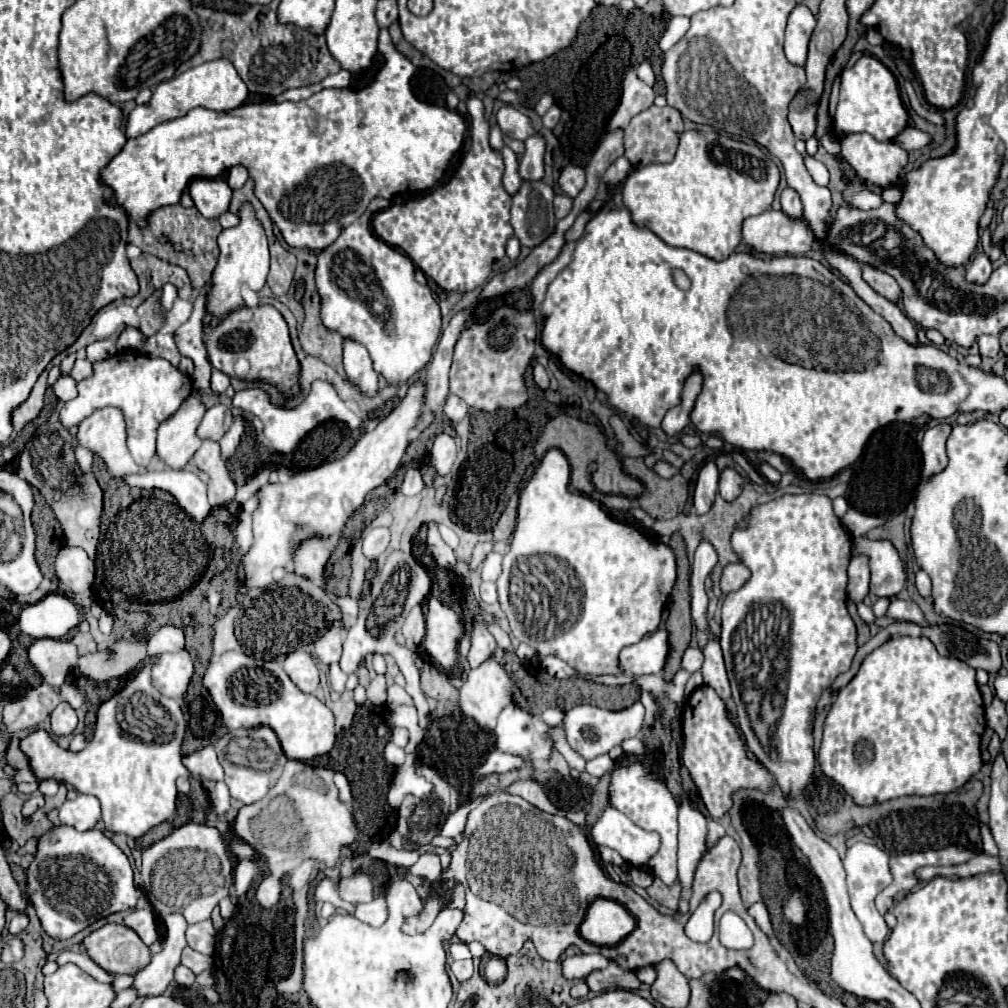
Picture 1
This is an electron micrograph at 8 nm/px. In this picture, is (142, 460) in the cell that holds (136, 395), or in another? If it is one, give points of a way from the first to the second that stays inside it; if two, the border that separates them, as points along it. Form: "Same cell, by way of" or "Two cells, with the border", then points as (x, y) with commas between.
Same cell, by way of (148, 400)

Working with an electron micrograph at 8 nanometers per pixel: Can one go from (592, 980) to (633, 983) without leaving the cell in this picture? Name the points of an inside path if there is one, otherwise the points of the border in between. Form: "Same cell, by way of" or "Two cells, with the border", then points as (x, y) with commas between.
Same cell, by way of (594, 977)

